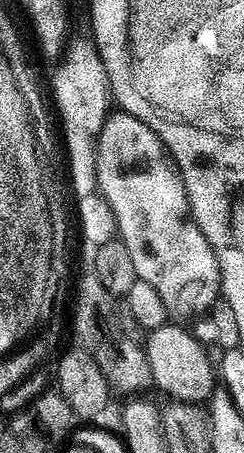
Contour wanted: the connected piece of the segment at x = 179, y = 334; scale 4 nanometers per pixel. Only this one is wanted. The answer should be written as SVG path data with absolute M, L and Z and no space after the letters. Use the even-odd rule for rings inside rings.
M166 324L148 331L144 339L145 358L149 361L149 376L152 385L157 385L170 399L178 402L205 404L215 393L215 366L209 363L209 354L201 342L181 324Z

